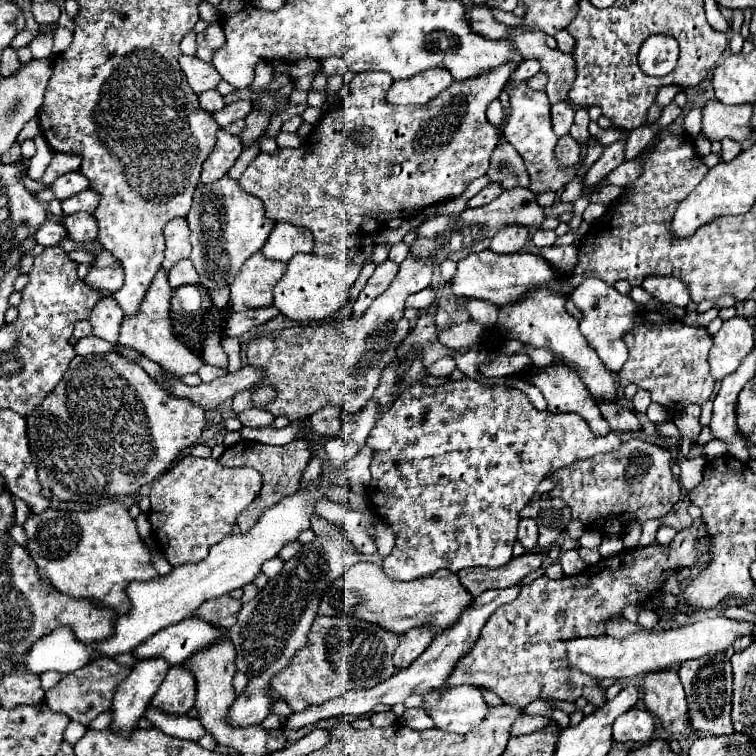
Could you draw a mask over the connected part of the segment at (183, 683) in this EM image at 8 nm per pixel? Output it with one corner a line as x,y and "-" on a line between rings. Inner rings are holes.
184,664
170,666
162,686
152,698
152,704
162,708
164,712
172,714
186,714
194,706
196,696
196,680
190,670
184,668

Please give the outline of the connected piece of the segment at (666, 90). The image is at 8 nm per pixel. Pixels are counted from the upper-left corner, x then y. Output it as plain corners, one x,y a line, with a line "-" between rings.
662,86
660,90
658,90
658,96
656,96
656,104
660,106
660,108
664,108
664,106
668,106
672,100
674,100
674,96
680,92
680,86

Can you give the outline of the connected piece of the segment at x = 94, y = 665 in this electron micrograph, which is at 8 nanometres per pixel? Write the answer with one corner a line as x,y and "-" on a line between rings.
98,658
98,660
90,662
88,666
66,674
54,688
46,690
46,706
50,710
68,714
70,720
76,720
76,722
88,726
98,714
102,714
104,710
110,710
114,692
128,674
130,674
130,668
116,664
112,658

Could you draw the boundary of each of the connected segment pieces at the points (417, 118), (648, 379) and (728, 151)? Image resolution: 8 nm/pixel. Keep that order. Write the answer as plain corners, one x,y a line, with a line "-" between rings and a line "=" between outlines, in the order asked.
504,62
504,66
498,66
496,70
490,70
488,74
480,74
476,78
464,80
464,82
452,82
452,86
448,86
448,90
444,90
442,94
438,94
436,100
424,104
424,106
392,106
382,98
382,92
386,92
386,88
392,84
394,79
390,74
384,71
368,71
360,72
354,76
350,88
350,100
344,102
340,108
332,110
332,112
324,112
322,120
314,126
314,132
308,136
306,144
298,150
288,150
288,148
280,148
276,154
266,154
260,152
256,156
256,160
246,168
246,172
240,178
240,186
248,192
254,194
258,198
262,198
264,206
266,206
266,216
274,222
290,222
296,226
302,226
306,230
310,230
314,234
314,240
322,242
322,240
330,240
330,238
342,238
348,234
356,234
356,232
376,232
384,228
384,222
392,220
392,218
414,218
418,212
422,212
426,206
438,204
442,200
460,196
468,184
480,176
484,176
488,172
488,164
490,164
490,154
498,144
498,128
494,128
488,120
486,120
486,108
488,104
498,98
498,94
502,92
504,84
508,82
510,74
516,70
516,62
=
644,312
634,328
626,334
628,360
618,372
622,386
638,384
650,390
652,402
662,404
670,414
680,414
688,404
704,404
714,390
714,380
708,370
708,352
712,336
704,326
688,326
682,320
664,320
658,312
=
722,140
722,154
720,154
720,156
722,156
724,162
734,160
740,152
742,152
740,142
734,142
734,140

